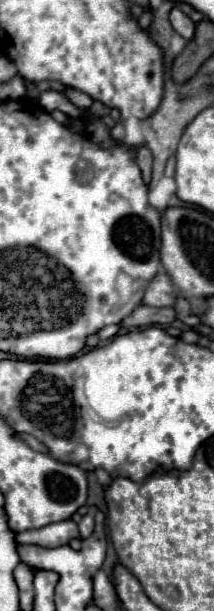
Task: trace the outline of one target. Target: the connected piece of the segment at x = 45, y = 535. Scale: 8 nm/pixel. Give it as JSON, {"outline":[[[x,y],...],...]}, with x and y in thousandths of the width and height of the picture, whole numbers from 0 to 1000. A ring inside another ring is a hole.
{"outline":[[[304,849],[276,856],[238,856],[192,866],[107,869],[79,876],[79,885],[107,892],[192,892],[192,895],[285,895],[313,892],[332,882],[369,882],[369,866],[341,849]]]}

